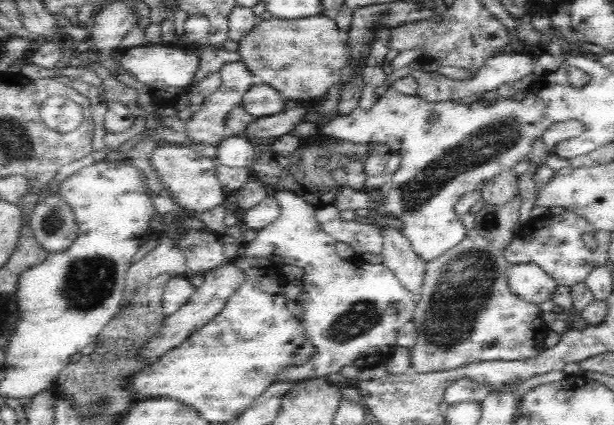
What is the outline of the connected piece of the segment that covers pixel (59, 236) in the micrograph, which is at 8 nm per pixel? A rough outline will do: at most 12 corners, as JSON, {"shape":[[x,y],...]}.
{"shape":[[54,191],[29,223],[49,255],[78,236],[73,209]]}

